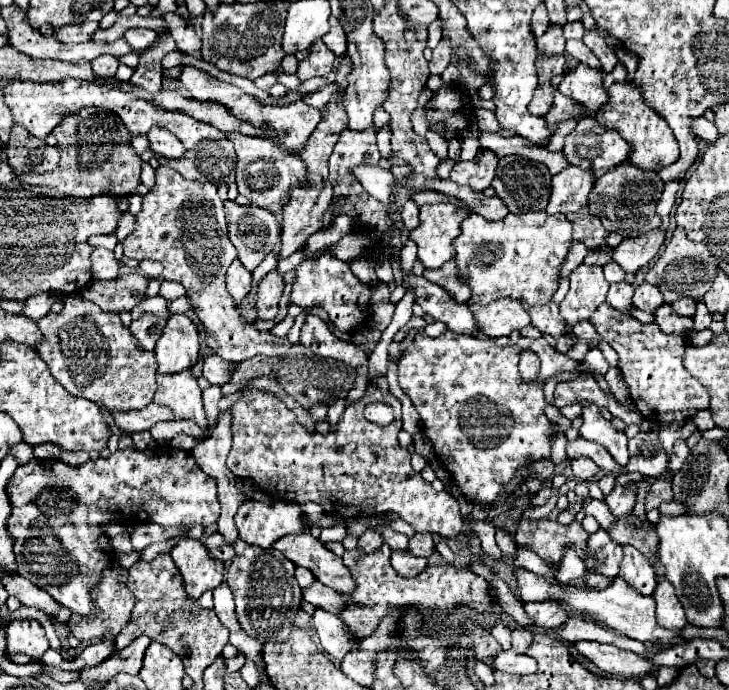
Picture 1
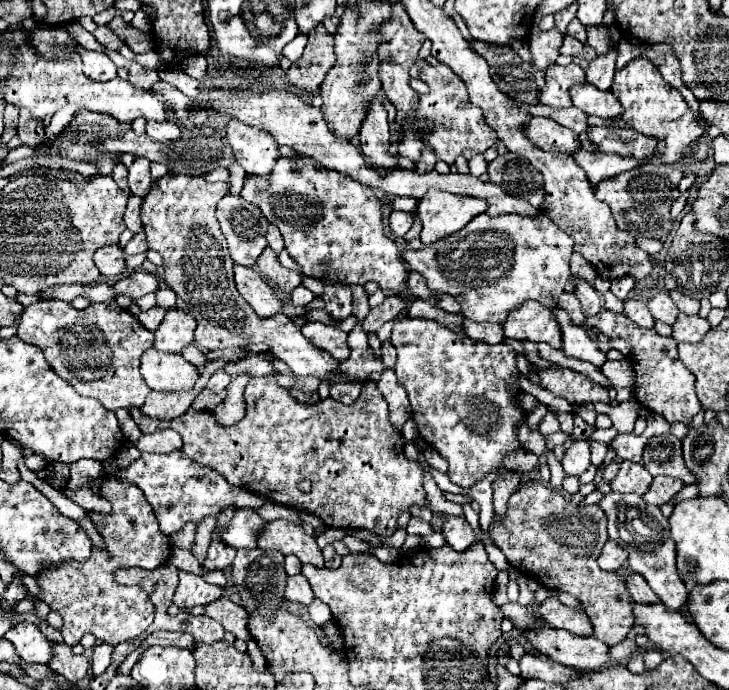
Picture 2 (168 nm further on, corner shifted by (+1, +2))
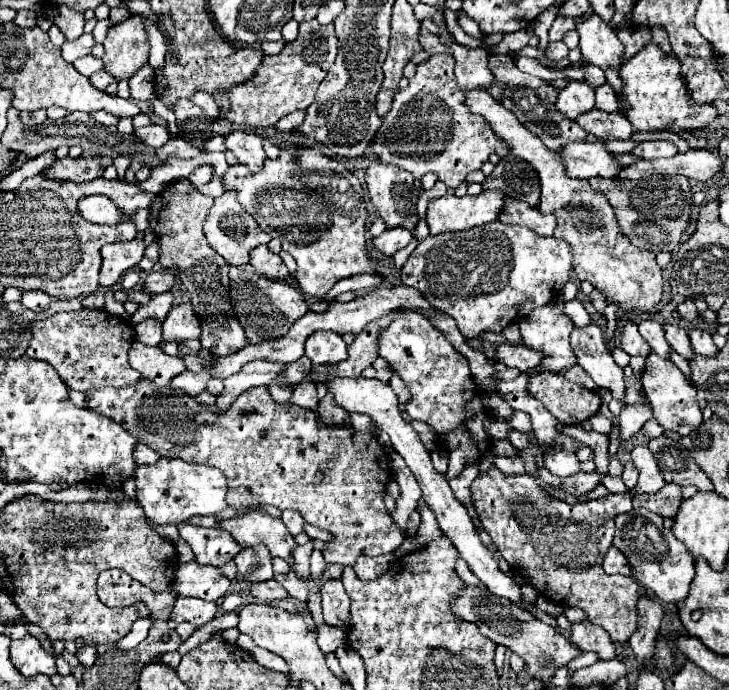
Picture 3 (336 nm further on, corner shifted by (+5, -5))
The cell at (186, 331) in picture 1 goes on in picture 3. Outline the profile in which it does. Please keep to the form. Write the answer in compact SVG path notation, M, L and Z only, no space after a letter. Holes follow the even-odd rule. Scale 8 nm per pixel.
M190 303L176 305L168 313L168 317L162 325L162 331L164 331L162 337L170 339L170 341L174 341L176 337L178 339L198 339L202 333L200 317L194 313Z

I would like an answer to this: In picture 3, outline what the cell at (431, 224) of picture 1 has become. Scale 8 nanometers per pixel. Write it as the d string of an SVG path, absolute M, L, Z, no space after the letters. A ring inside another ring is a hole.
M482 191L474 197L456 197L454 193L436 197L430 201L426 213L430 235L438 235L444 231L462 231L476 225L492 223L504 209L504 199L504 191Z

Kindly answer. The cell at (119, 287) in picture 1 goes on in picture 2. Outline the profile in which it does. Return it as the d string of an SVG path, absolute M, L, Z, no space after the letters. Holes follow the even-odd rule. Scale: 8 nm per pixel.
M134 272L118 282L112 284L114 288L114 296L128 296L132 300L138 300L142 296L146 296L148 292L156 292L158 290L158 278L154 274L148 272Z

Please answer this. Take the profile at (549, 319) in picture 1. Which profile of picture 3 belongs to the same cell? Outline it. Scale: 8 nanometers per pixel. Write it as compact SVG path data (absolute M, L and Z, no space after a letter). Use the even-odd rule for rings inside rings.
M588 325L572 331L572 351L578 357L578 365L596 381L598 387L608 389L614 399L626 405L626 385L622 367L618 367L602 341L602 331L596 325Z

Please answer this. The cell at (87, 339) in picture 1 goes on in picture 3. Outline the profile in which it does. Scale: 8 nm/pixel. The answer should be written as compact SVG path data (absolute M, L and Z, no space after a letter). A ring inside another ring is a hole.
M102 309L56 313L46 321L32 323L30 329L32 341L26 355L50 363L60 379L76 391L84 393L102 387L126 387L140 379L140 375L128 365L128 349L134 341L132 327Z

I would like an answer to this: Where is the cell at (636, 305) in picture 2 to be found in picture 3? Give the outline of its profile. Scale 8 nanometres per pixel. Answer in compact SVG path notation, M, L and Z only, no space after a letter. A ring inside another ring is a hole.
M640 321L638 327L640 327L642 337L650 343L652 351L658 353L662 359L668 359L668 355L670 355L670 345L668 345L668 341L664 339L664 329L662 329L662 325L656 323L656 321Z

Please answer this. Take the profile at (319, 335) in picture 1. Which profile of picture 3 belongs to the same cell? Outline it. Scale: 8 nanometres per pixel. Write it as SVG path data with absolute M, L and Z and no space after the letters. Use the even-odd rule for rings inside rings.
M316 331L306 341L306 355L314 365L332 365L348 359L348 345L334 331Z

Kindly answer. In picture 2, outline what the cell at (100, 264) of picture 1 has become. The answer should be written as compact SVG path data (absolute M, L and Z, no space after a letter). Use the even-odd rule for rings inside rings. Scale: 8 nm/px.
M104 246L96 252L94 262L102 276L118 276L124 272L124 252L118 246Z

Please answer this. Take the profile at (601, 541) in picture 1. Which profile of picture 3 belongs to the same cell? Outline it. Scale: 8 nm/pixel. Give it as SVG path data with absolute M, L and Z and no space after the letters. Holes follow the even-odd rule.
M612 547L606 553L606 557L604 557L604 571L608 575L616 575L616 573L620 573L620 575L632 575L632 567L630 567L626 555L622 551L618 551L616 547Z

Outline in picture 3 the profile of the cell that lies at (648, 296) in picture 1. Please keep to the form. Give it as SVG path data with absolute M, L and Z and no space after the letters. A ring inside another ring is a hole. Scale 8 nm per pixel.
M664 325L664 333L666 333L666 339L668 339L670 347L678 355L682 355L686 361L690 361L694 357L694 351L692 351L692 345L690 345L688 333L684 329L680 329L678 325Z

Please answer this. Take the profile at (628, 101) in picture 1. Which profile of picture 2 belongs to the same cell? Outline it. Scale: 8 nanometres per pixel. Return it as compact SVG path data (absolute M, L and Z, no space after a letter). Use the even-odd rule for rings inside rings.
M636 58L636 60L628 62L626 68L622 68L622 70L616 72L614 84L612 84L612 94L618 98L618 102L622 104L622 108L626 108L616 120L624 120L630 128L634 128L636 132L640 132L640 134L644 134L644 136L656 136L658 144L656 144L654 156L656 156L662 164L674 164L674 162L678 162L680 158L684 158L684 156L688 154L690 144L692 144L694 140L698 140L698 138L704 134L704 128L698 126L696 116L694 116L694 112L688 108L688 104L684 102L682 94L680 94L676 88L672 88L668 82L664 82L664 80L660 78L660 72L658 72L648 60L644 60L644 58Z

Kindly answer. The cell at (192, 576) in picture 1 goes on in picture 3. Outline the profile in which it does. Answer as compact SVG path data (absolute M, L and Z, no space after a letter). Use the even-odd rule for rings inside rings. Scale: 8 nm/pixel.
M178 597L176 605L170 613L170 619L176 623L188 621L196 627L202 627L204 623L212 621L216 615L216 603L208 603L208 601L200 601L194 597Z

